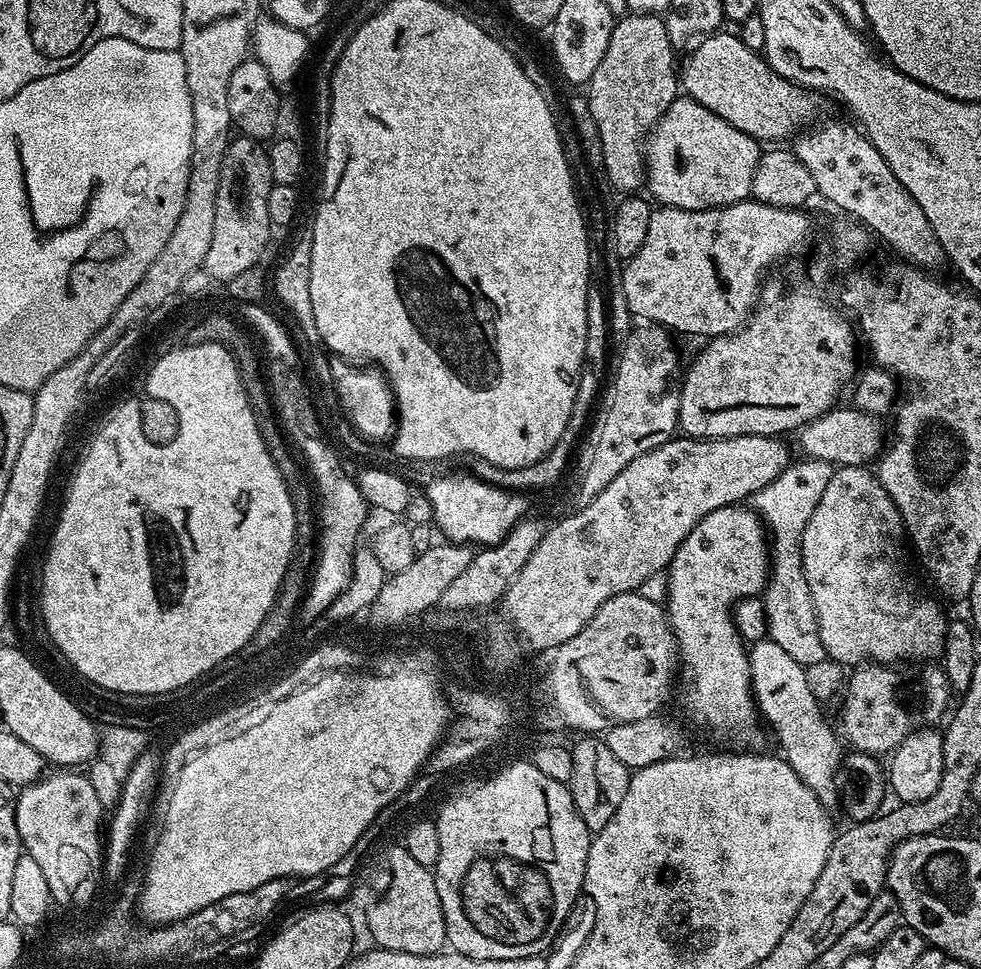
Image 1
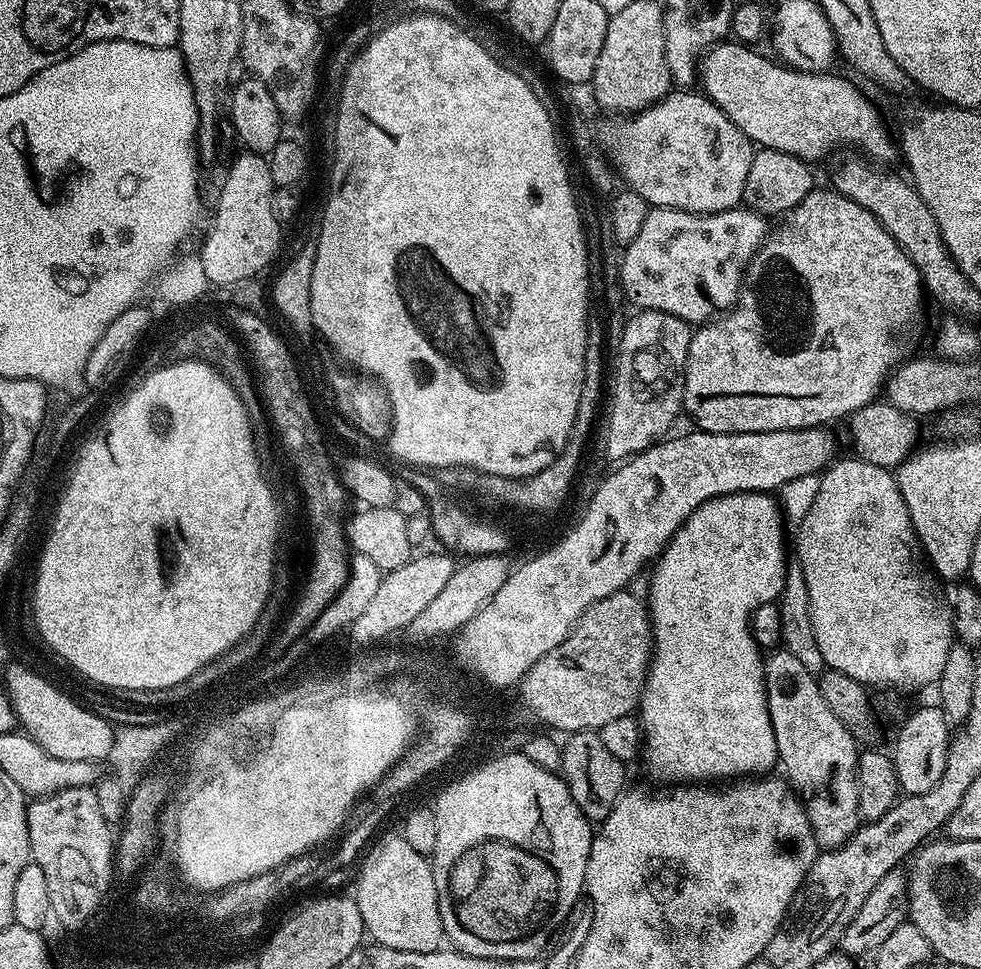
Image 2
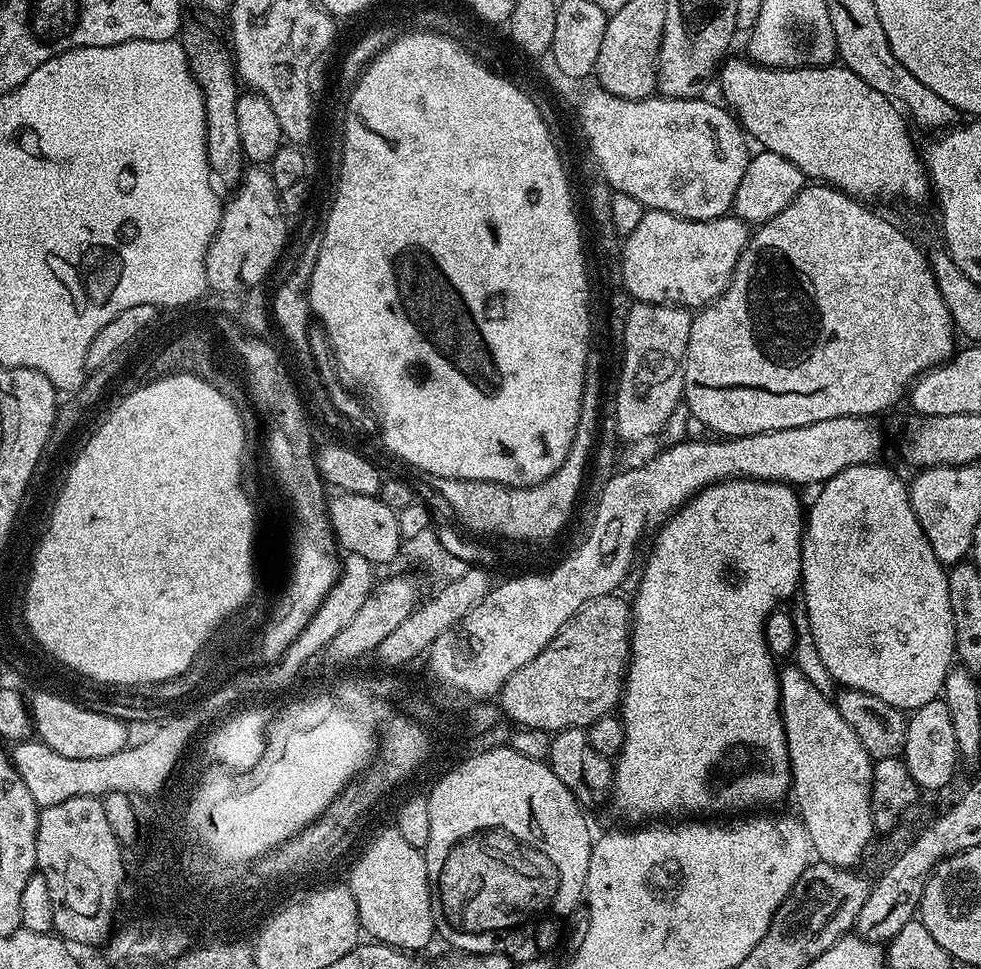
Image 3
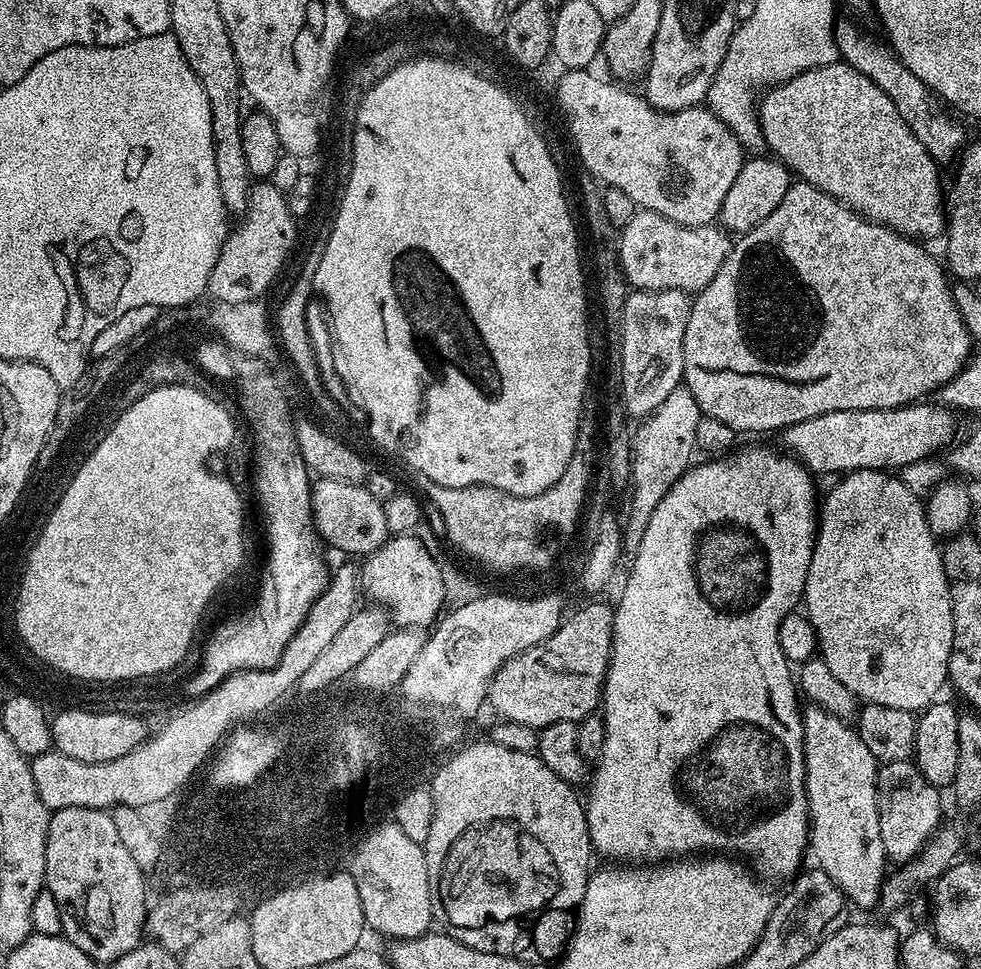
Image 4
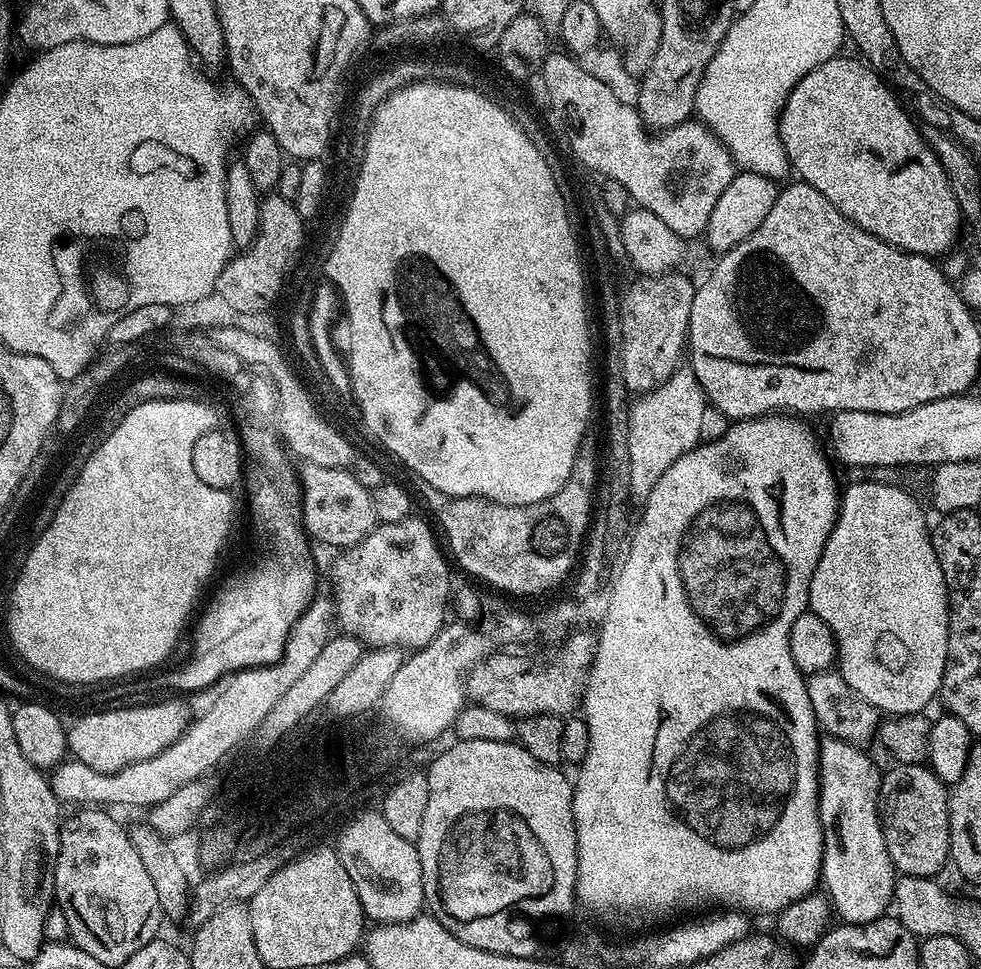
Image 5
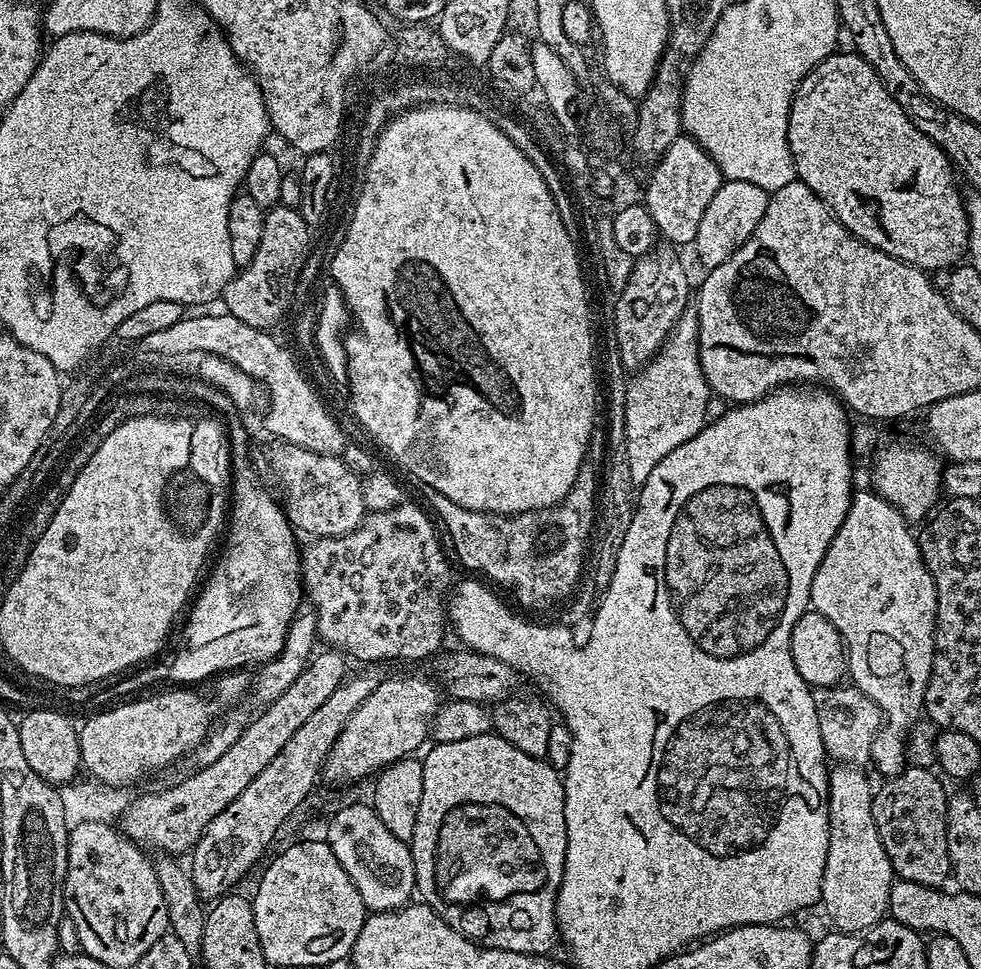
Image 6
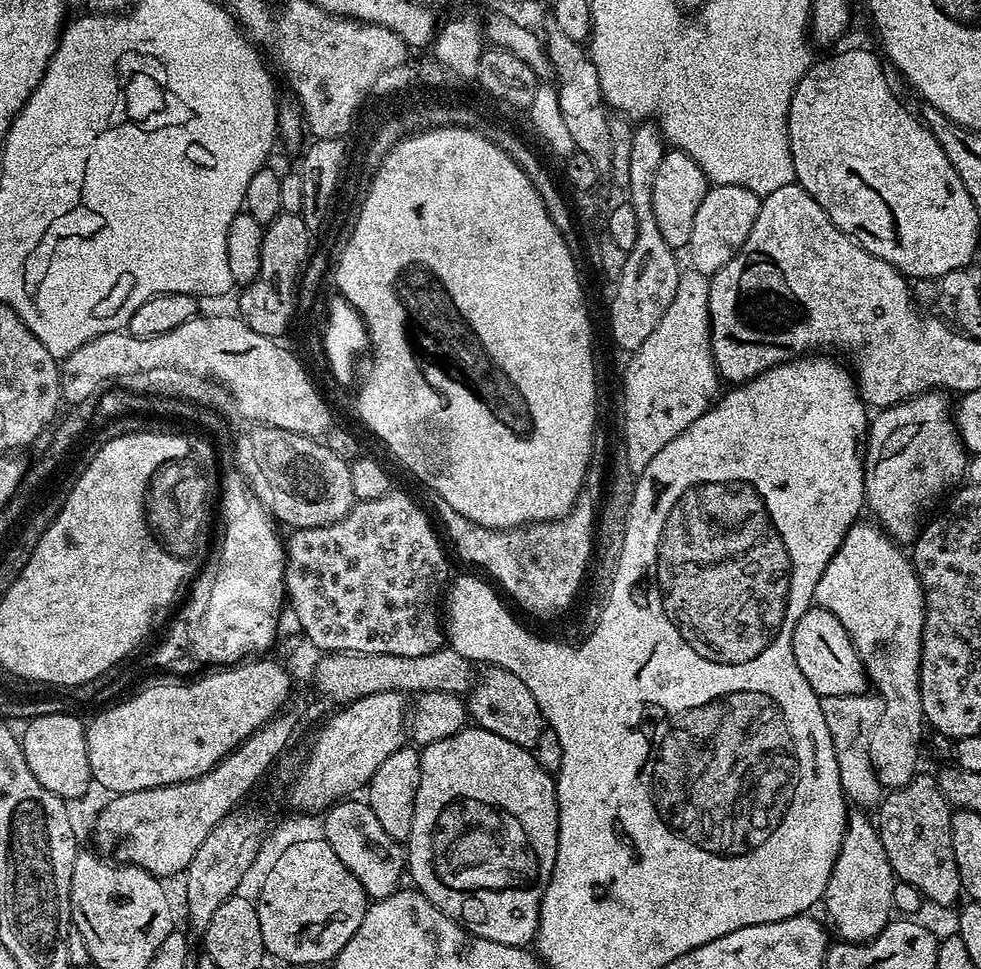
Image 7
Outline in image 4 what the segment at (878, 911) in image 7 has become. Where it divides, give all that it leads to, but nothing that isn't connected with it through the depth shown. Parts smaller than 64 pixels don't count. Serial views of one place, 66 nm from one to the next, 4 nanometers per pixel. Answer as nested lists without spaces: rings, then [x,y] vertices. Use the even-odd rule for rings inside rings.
[[[813,704],[805,707],[801,716],[811,855],[812,852],[816,855],[815,863],[839,888],[840,895],[849,905],[875,909],[880,903],[880,891],[886,879],[886,853],[880,833],[880,811],[876,801],[879,763],[847,721],[842,721]]]

